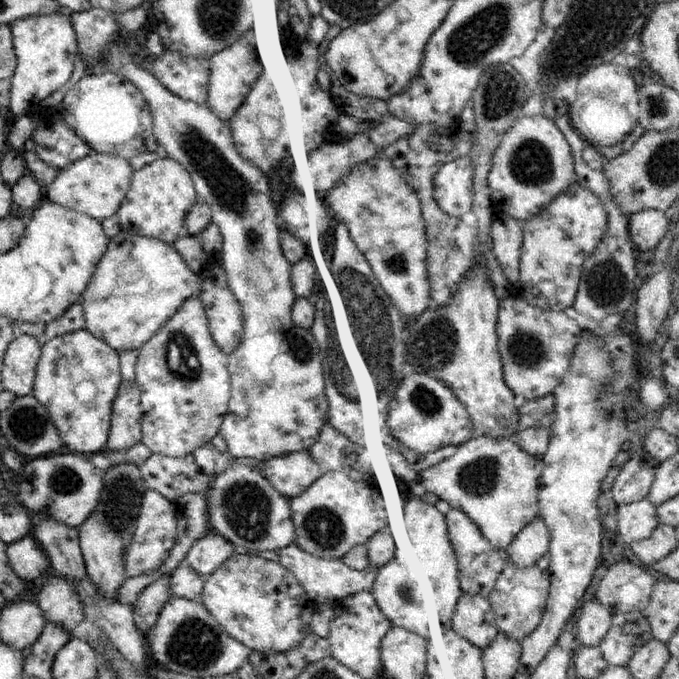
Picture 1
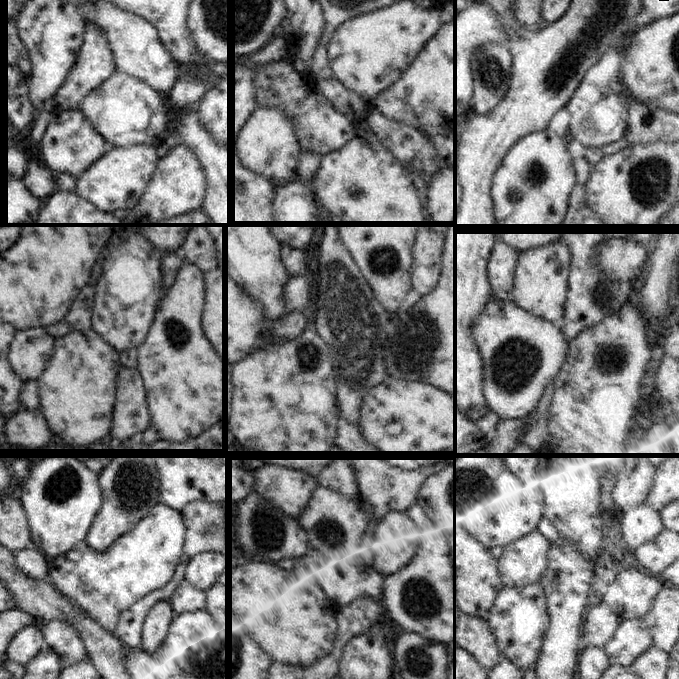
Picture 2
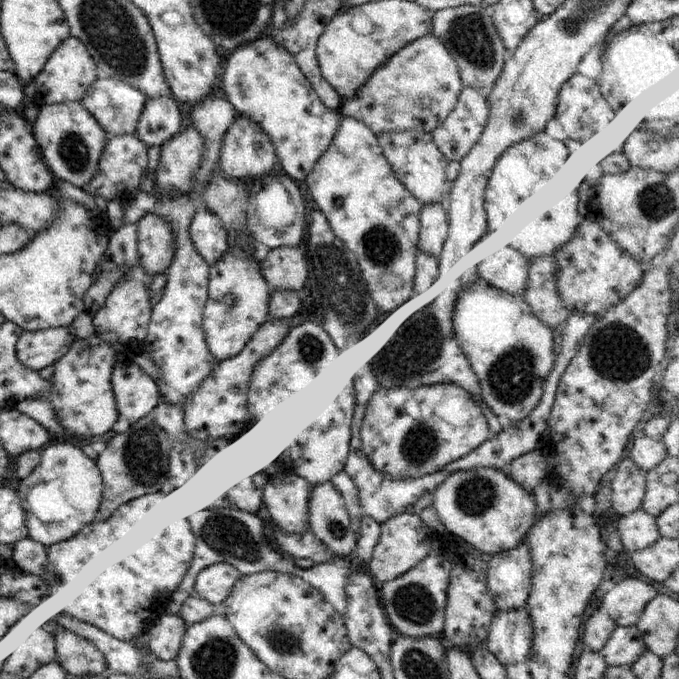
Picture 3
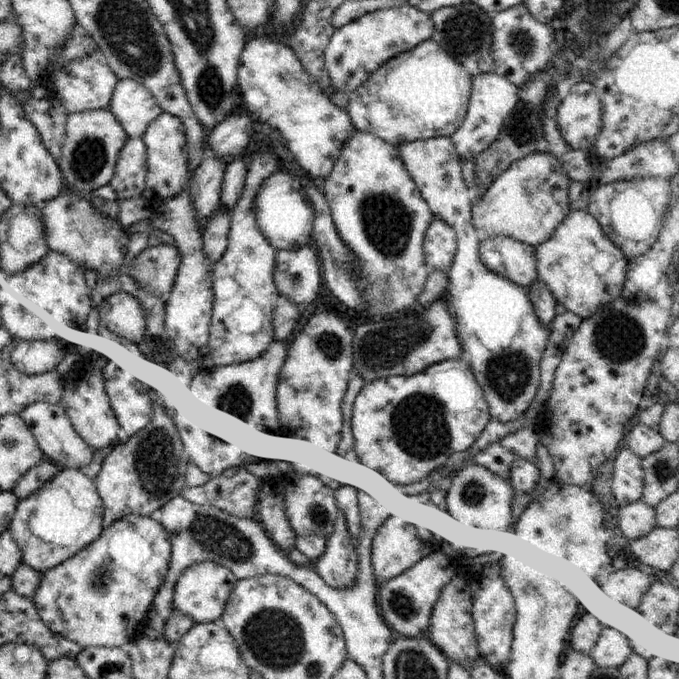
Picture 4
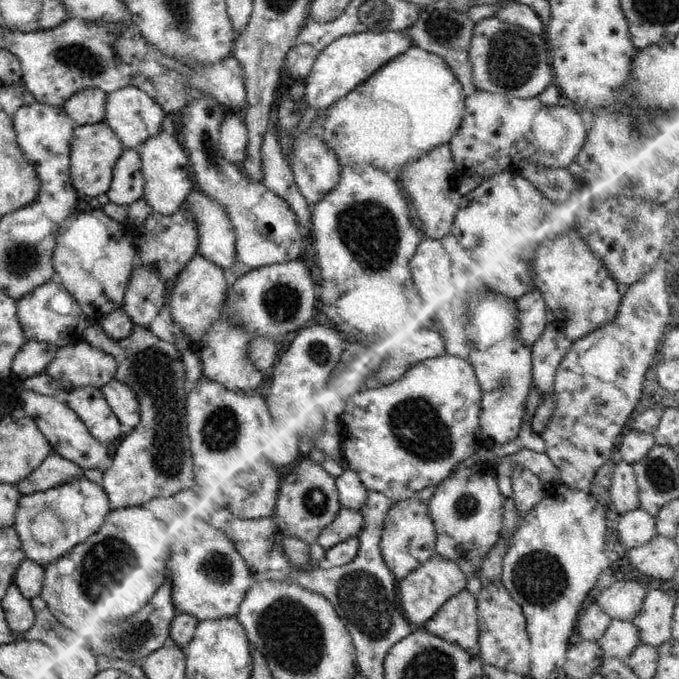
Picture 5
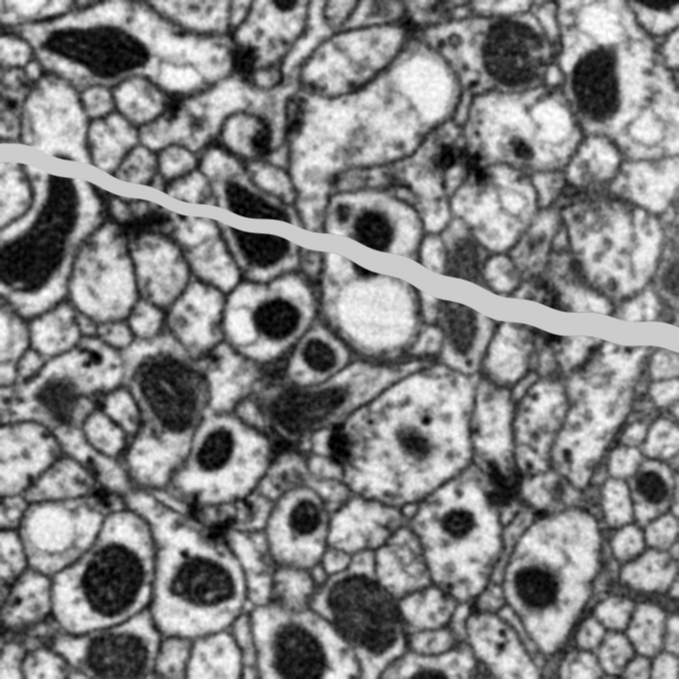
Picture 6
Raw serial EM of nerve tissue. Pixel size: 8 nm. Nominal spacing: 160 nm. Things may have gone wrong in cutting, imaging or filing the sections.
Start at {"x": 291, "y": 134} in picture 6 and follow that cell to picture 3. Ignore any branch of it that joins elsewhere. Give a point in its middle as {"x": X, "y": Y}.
{"x": 417, "y": 90}

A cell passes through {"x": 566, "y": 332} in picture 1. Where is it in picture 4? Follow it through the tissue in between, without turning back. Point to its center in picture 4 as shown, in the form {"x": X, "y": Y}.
{"x": 506, "y": 342}

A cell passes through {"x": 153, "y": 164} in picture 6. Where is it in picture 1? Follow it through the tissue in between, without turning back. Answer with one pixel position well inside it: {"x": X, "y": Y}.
{"x": 96, "y": 186}

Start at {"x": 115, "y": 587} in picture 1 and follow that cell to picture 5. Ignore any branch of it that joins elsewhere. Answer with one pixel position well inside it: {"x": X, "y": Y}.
{"x": 155, "y": 460}

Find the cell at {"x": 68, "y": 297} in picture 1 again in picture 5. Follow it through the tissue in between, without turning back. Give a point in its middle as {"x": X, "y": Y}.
{"x": 49, "y": 315}

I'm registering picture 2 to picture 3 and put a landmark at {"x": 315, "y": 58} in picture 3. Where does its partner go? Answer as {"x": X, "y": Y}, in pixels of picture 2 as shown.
{"x": 325, "y": 64}

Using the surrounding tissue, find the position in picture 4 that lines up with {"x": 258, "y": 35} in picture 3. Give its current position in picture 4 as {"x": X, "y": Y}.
{"x": 272, "y": 32}

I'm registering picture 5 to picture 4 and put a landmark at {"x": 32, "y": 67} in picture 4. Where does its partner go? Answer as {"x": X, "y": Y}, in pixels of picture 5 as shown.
{"x": 24, "y": 78}

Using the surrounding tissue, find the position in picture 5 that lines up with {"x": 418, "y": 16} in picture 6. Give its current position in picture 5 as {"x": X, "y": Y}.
{"x": 412, "y": 27}

